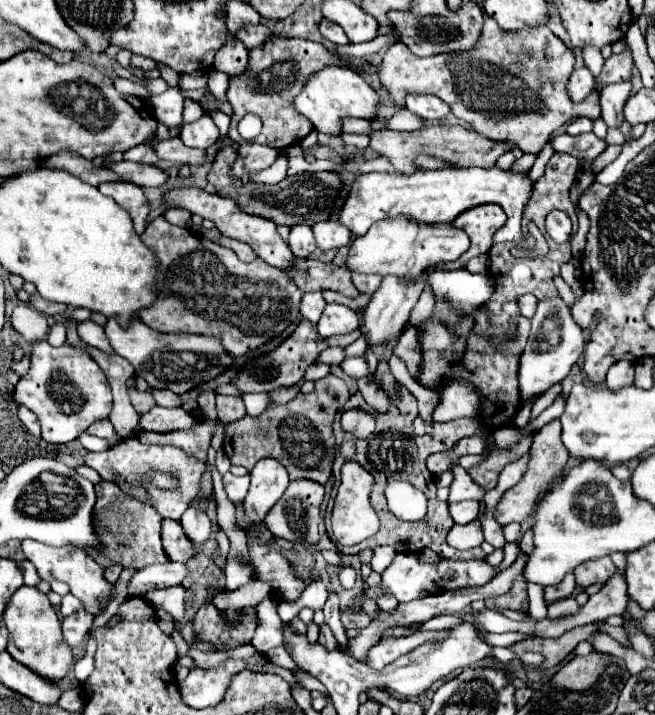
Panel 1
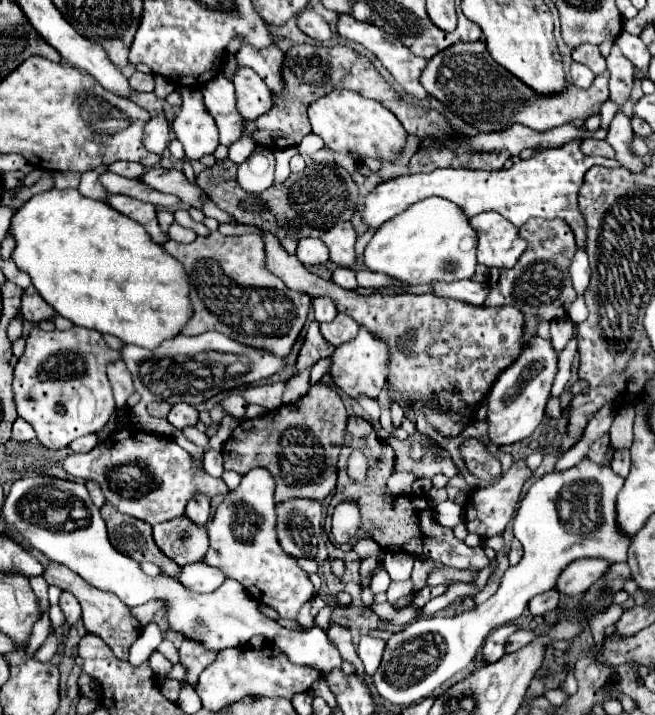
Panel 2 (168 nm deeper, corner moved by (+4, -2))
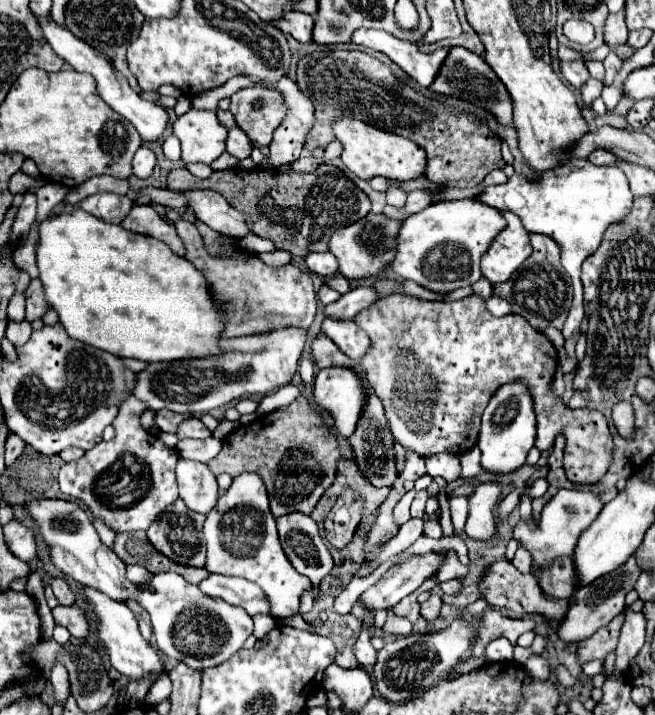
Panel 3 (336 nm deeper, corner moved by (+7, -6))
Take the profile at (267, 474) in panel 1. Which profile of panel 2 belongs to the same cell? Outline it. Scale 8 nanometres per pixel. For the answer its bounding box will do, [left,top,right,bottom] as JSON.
[204,468,314,620]

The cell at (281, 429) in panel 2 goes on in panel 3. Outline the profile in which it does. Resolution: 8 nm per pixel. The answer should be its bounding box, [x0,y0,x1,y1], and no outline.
[207,400,339,518]

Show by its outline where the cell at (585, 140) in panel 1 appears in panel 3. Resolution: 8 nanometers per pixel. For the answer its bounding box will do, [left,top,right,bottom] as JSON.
[589,150,617,166]

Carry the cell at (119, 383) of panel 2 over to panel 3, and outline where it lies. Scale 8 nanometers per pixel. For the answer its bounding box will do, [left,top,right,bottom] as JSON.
[59,396,179,532]

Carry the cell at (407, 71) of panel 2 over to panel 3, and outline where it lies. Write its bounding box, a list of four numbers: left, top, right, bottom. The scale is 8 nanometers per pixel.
[353,28,451,88]

